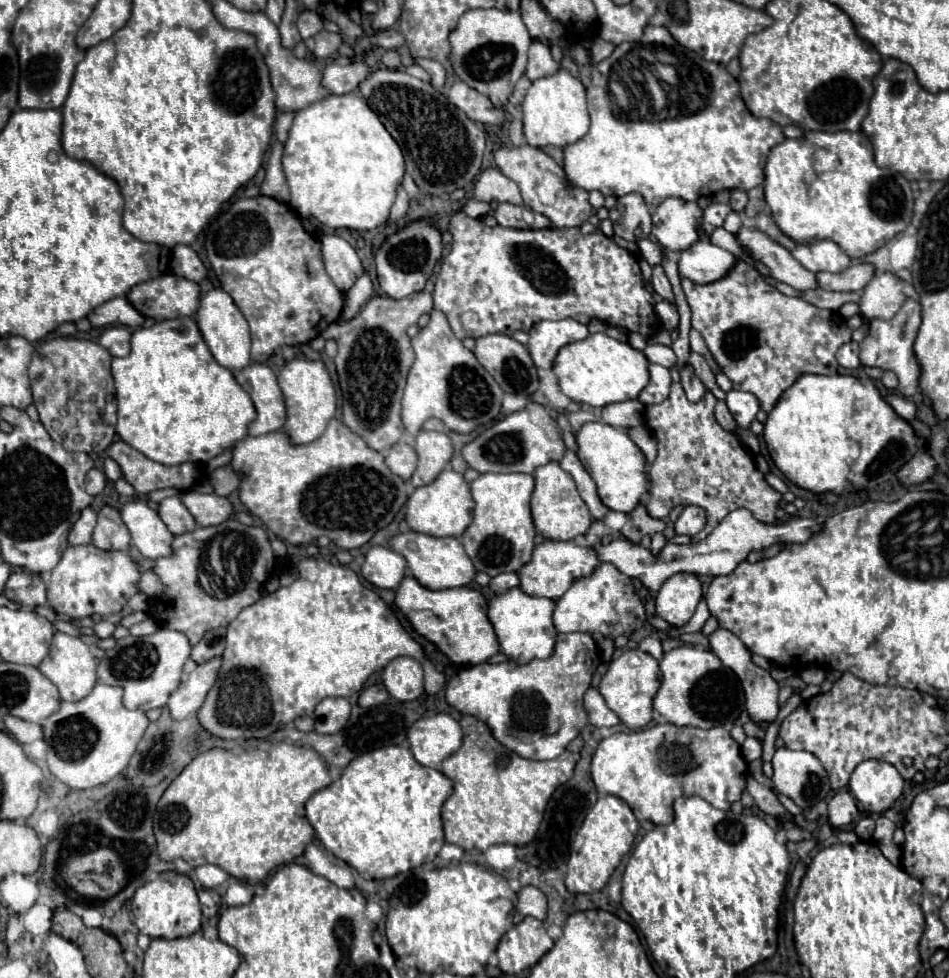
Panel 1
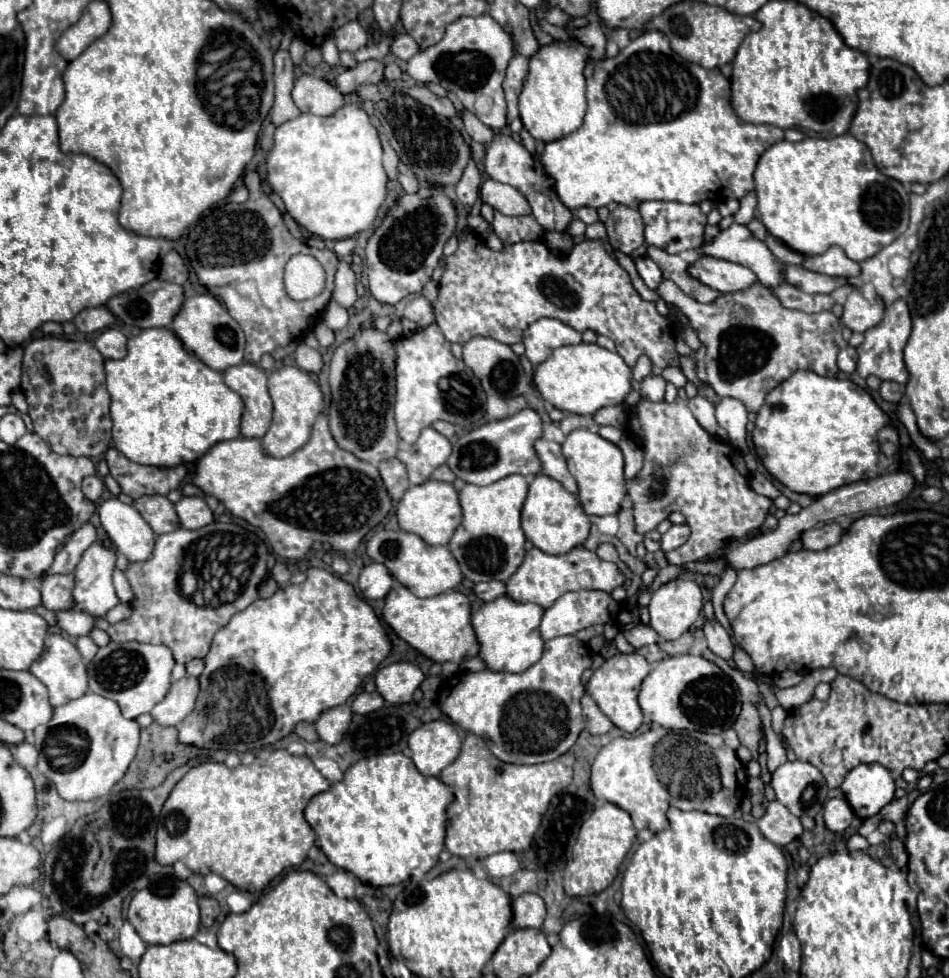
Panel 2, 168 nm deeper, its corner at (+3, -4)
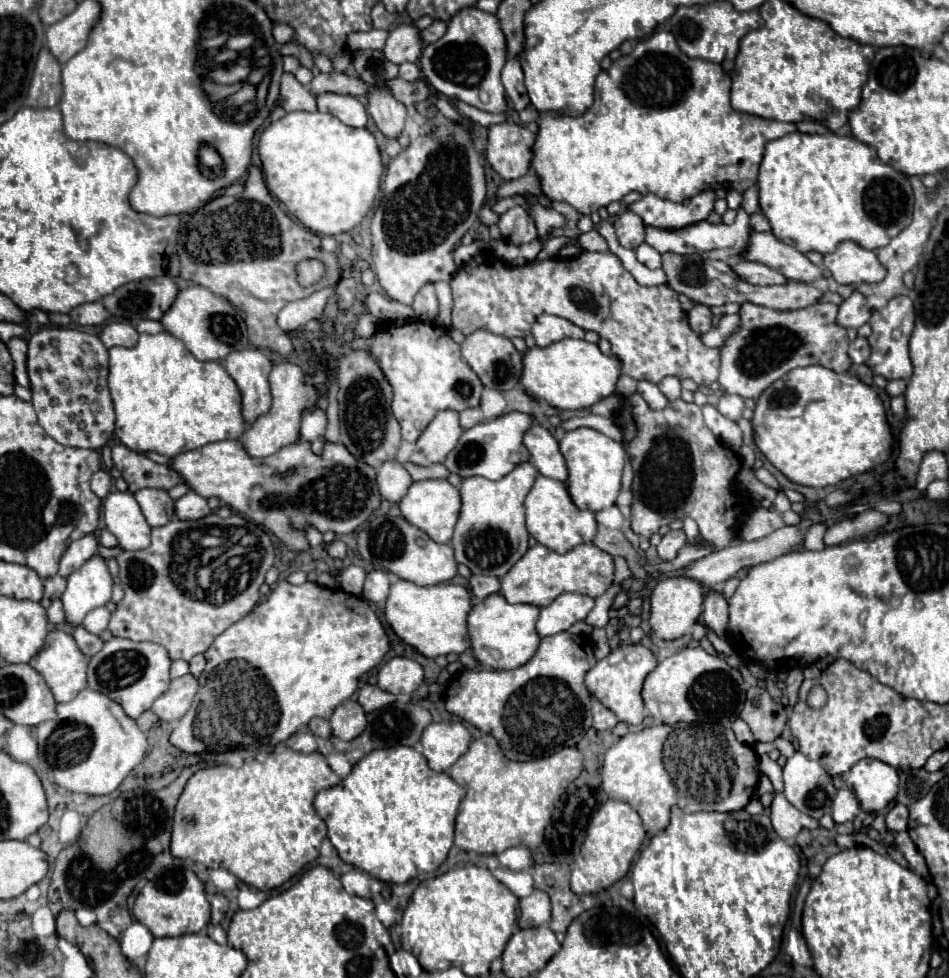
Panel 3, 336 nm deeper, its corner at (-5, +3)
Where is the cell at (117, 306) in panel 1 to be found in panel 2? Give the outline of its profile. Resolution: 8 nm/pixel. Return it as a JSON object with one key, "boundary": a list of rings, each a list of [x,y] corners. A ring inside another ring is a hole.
{"boundary":[[[104,306],[84,308],[84,310],[74,318],[74,326],[76,326],[80,332],[84,332],[84,334],[102,330],[102,328],[114,324],[114,322],[116,322],[116,318],[112,318],[112,314],[108,314],[108,308],[104,308]]]}

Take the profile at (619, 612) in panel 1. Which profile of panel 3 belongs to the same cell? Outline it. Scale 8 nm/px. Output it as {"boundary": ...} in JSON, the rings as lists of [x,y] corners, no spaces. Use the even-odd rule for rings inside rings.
{"boundary":[[[564,593],[556,597],[548,607],[540,609],[536,631],[540,637],[568,631],[574,623],[584,621],[592,607],[594,607],[592,597],[580,593]]]}

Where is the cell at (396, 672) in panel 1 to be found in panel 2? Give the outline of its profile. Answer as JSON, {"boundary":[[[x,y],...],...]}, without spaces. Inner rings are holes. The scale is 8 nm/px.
{"boundary":[[[394,662],[378,670],[374,682],[380,696],[390,704],[412,702],[414,690],[422,684],[424,674],[410,662]]]}

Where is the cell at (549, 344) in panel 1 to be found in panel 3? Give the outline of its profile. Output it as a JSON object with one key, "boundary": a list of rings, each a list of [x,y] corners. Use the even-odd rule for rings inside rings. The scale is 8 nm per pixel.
{"boundary":[[[540,315],[534,325],[532,325],[532,335],[536,339],[538,347],[548,347],[556,341],[562,341],[566,337],[576,337],[576,339],[584,339],[584,329],[576,327],[574,323],[570,323],[564,317],[558,315]]]}

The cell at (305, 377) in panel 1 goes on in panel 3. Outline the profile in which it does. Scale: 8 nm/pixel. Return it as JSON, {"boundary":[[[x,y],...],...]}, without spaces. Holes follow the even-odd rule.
{"boundary":[[[278,363],[270,373],[270,389],[272,389],[272,409],[268,415],[262,415],[250,425],[250,429],[240,437],[244,449],[252,457],[268,457],[280,451],[280,447],[292,445],[300,439],[300,417],[304,411],[314,411],[318,403],[318,389],[306,383],[306,373],[302,367],[294,363]]]}

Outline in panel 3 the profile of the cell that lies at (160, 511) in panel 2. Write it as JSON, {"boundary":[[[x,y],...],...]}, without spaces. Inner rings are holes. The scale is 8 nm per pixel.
{"boundary":[[[140,489],[134,493],[150,527],[162,527],[174,519],[174,499],[160,489]]]}

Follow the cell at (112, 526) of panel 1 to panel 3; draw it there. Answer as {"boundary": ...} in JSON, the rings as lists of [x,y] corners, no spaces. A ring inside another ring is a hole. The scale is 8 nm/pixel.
{"boundary":[[[94,555],[68,577],[68,587],[62,595],[66,621],[70,625],[80,625],[88,611],[104,607],[112,599],[112,575],[102,555]]]}

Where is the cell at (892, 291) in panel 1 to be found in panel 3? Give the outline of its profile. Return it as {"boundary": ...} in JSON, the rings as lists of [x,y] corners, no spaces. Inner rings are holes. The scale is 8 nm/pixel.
{"boundary":[[[854,291],[848,299],[844,299],[844,303],[840,305],[838,311],[838,325],[842,327],[862,327],[864,323],[868,323],[868,319],[872,317],[872,309],[866,305],[866,297],[858,291]]]}

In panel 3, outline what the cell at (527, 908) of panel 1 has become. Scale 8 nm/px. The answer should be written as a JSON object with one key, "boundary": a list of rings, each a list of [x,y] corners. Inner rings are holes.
{"boundary":[[[536,889],[532,895],[520,899],[520,927],[538,927],[550,921],[550,897]]]}

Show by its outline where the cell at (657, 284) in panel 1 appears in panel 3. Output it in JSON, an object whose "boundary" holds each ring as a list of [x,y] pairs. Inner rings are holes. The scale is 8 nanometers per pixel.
{"boundary":[[[642,243],[638,249],[636,249],[636,255],[638,255],[638,261],[644,263],[648,269],[660,269],[662,267],[662,257],[656,249],[652,249],[648,243]]]}

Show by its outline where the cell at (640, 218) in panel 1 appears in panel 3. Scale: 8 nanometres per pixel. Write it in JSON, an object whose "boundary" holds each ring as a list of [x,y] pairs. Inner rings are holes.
{"boundary":[[[624,209],[618,217],[614,217],[614,227],[616,227],[616,235],[622,247],[636,249],[638,245],[644,243],[646,225],[636,213]]]}

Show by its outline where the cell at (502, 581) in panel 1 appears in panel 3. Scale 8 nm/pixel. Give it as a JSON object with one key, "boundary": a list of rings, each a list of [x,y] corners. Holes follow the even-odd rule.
{"boundary":[[[472,575],[470,577],[470,587],[476,599],[486,599],[492,593],[500,591],[500,579],[498,577],[486,577],[486,575]]]}

